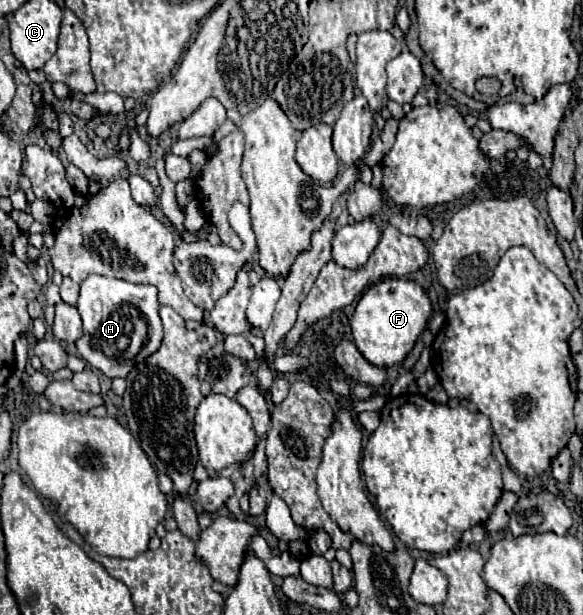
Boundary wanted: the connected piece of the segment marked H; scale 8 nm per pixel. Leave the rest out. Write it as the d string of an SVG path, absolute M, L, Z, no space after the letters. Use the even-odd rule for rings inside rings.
M88 276L80 284L76 308L82 316L82 336L74 342L78 354L108 378L126 378L128 372L162 342L162 322L158 316L158 292L150 284L128 284L126 280ZM136 334L136 342L132 340Z

